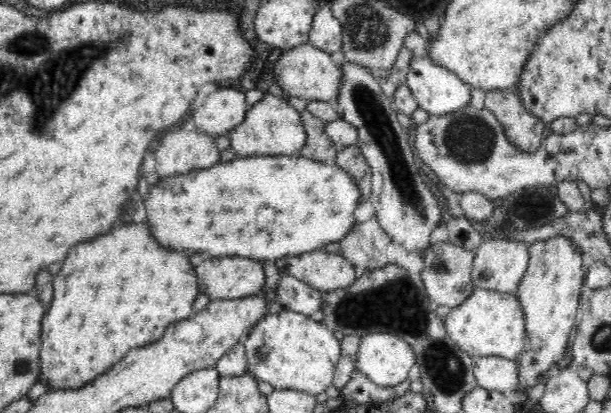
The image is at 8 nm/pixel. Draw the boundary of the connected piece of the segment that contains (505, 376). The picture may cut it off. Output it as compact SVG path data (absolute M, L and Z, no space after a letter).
M500 356L474 357L473 374L479 387L509 394L518 388L514 360Z

